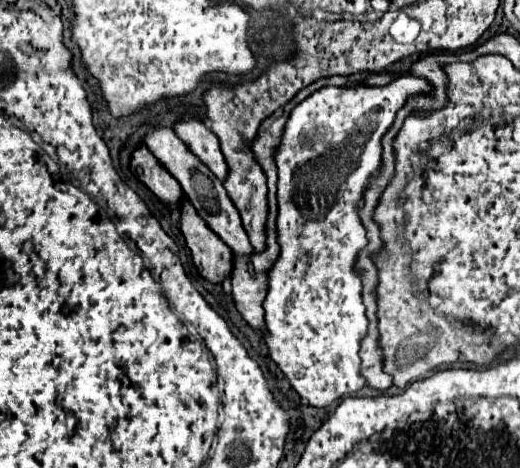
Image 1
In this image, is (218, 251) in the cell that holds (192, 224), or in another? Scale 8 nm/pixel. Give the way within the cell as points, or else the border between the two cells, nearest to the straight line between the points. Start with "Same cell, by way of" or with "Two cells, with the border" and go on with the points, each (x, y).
Same cell, by way of (203, 237)

